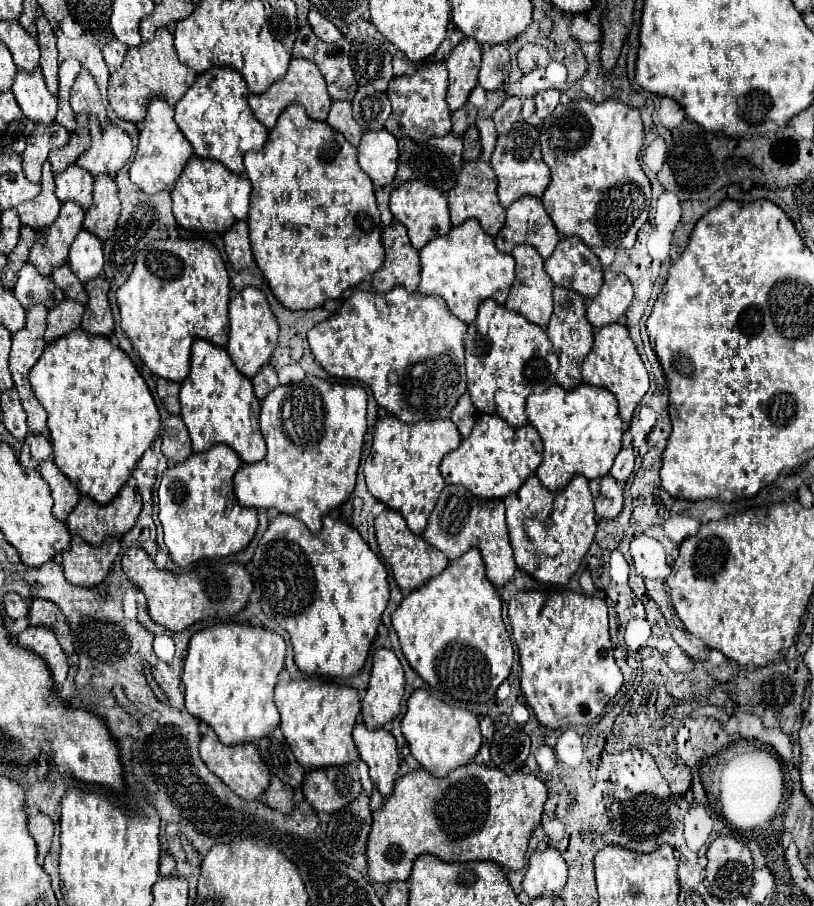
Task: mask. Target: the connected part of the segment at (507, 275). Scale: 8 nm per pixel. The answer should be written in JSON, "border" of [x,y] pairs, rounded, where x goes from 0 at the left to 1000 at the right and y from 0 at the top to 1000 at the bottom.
{"border":[[[574,243],[566,249],[554,252],[549,260],[529,265],[517,278],[517,311],[514,321],[525,327],[542,327],[552,342],[579,358],[586,349],[586,338],[606,329],[611,336],[620,336],[625,318],[633,309],[633,287],[628,280],[618,280],[608,274],[608,265],[593,256],[586,243]]]}

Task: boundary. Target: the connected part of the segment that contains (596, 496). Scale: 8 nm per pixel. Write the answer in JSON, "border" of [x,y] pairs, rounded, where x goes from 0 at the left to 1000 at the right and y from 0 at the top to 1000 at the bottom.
{"border":[[[741,525],[724,532],[729,545],[731,565],[736,572],[756,572],[765,561],[765,534],[753,530],[753,525]]]}

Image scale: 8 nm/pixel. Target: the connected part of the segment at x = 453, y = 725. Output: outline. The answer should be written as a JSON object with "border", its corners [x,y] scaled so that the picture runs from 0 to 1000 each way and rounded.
{"border":[[[510,762],[500,775],[500,786],[493,795],[493,808],[512,841],[534,859],[549,857],[554,850],[576,843],[591,826],[588,795],[584,788],[569,781],[552,779],[522,762]]]}

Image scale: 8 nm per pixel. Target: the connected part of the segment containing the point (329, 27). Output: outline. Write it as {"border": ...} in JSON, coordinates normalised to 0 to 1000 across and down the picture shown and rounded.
{"border":[[[382,9],[382,13],[380,13],[380,26],[382,26],[387,40],[402,49],[412,49],[419,42],[419,35],[402,20],[397,20],[387,9]]]}

